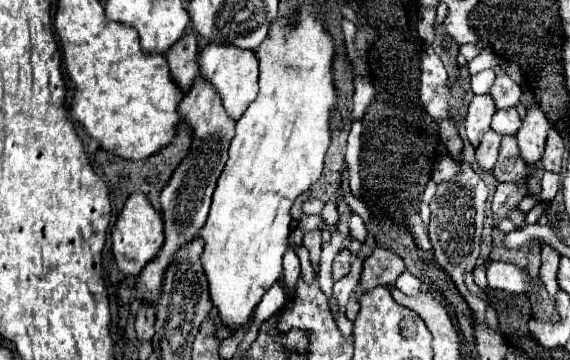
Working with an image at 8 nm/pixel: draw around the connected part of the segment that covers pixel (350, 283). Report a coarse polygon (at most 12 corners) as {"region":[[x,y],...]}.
{"region":[[355,258],[343,280],[335,282],[333,296],[341,310],[359,284],[363,260]]}

